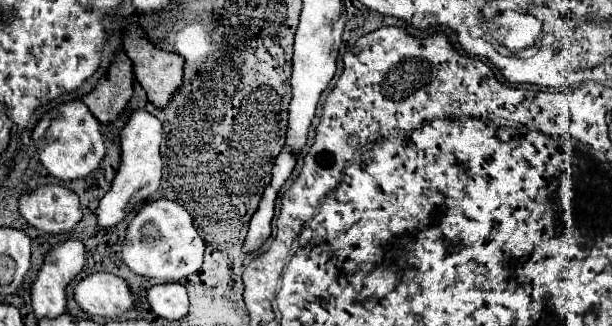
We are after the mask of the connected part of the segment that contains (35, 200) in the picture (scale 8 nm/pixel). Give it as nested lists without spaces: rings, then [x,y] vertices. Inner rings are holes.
[[[47,184],[25,192],[17,204],[27,224],[49,234],[69,232],[81,220],[77,194],[59,184]]]

